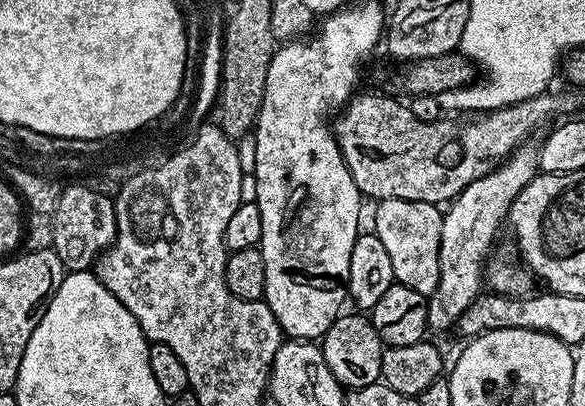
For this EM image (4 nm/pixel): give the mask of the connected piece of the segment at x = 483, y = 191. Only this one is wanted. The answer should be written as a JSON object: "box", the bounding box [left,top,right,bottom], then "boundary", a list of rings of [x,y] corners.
{"box":[429,145,539,331],"boundary":[[[522,145],[491,173],[471,181],[457,198],[444,208],[441,245],[439,247],[439,285],[429,300],[429,331],[445,331],[456,324],[460,315],[483,291],[485,265],[490,258],[493,238],[509,218],[511,205],[525,186],[539,174],[539,151]]]}

